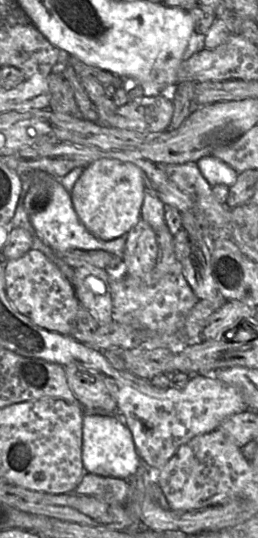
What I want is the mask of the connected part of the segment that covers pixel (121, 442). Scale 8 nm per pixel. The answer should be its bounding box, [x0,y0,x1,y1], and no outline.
[82,414,141,479]

